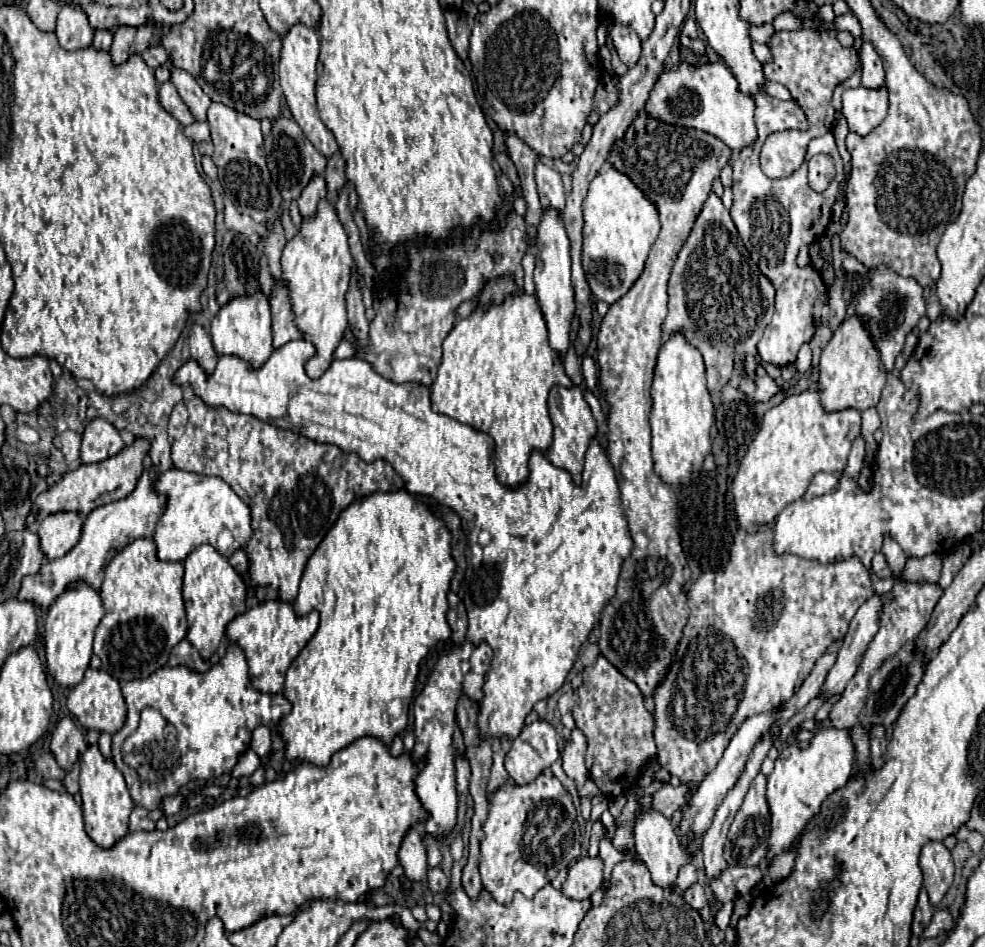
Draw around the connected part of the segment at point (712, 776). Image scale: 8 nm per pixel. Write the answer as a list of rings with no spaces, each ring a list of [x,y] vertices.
[[[771,711],[771,713],[753,715],[753,717],[749,717],[749,719],[739,727],[739,731],[733,735],[729,747],[725,749],[725,755],[721,757],[719,765],[701,781],[701,787],[695,789],[695,793],[691,795],[691,801],[681,807],[681,811],[683,811],[683,817],[681,817],[681,821],[679,821],[679,841],[681,841],[681,843],[683,843],[683,841],[689,841],[691,837],[703,837],[703,835],[705,835],[705,831],[707,831],[707,829],[711,827],[711,823],[713,823],[713,817],[715,817],[717,807],[723,803],[727,791],[729,791],[729,789],[737,783],[737,779],[741,777],[741,773],[743,773],[743,769],[745,769],[745,761],[747,761],[751,749],[755,747],[755,743],[759,741],[759,737],[769,731],[771,723],[773,723],[773,711]]]

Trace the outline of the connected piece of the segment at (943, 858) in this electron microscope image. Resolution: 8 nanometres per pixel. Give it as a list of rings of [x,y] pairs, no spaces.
[[[931,841],[923,847],[919,865],[923,871],[923,885],[929,893],[929,901],[933,907],[937,907],[953,883],[953,857],[941,841]]]

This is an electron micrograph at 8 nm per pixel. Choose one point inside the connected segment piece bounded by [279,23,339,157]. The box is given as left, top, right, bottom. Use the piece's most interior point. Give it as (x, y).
(300, 45)

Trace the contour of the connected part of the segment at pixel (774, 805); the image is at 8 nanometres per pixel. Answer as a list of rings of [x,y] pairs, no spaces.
[[[825,727],[819,729],[809,747],[801,749],[797,743],[789,743],[779,751],[775,759],[775,769],[767,777],[767,801],[771,807],[771,843],[769,859],[791,849],[793,841],[799,837],[803,827],[809,823],[811,815],[819,813],[823,799],[843,787],[853,773],[855,765],[855,745],[851,741],[849,729]]]

